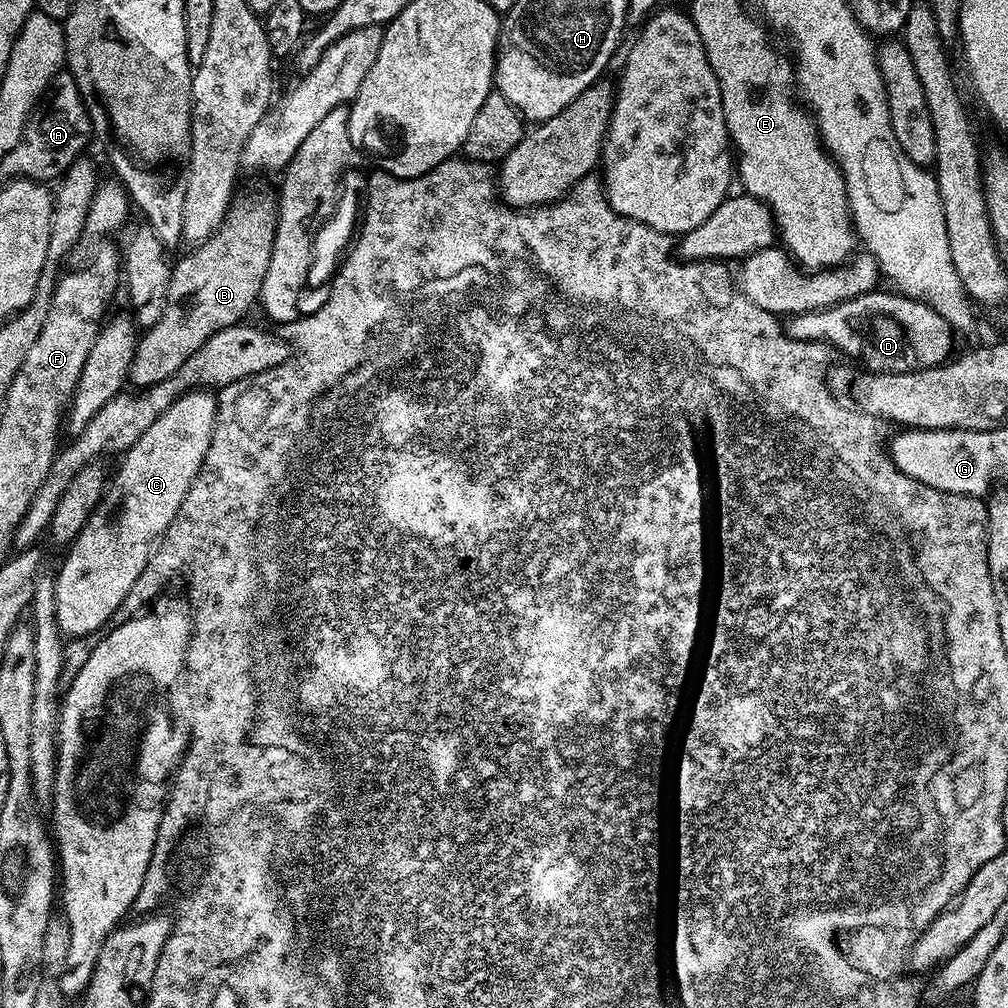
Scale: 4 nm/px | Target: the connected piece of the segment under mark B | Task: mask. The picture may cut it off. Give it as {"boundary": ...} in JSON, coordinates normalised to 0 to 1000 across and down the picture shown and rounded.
{"boundary":[[[246,190],[243,194],[235,193],[226,204],[226,210],[218,222],[218,227],[201,242],[193,243],[188,254],[170,263],[171,271],[165,284],[165,304],[161,315],[153,323],[142,326],[136,336],[131,362],[127,368],[128,378],[136,386],[148,385],[150,381],[161,379],[172,373],[176,367],[216,327],[227,325],[229,321],[239,320],[242,313],[258,297],[260,280],[264,276],[264,264],[268,264],[268,252],[272,248],[272,232],[276,198],[266,190]]]}

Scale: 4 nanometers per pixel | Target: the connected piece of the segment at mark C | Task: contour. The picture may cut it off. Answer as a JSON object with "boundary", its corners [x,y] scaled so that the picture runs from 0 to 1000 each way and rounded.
{"boundary":[[[206,387],[185,389],[144,427],[141,435],[133,438],[133,442],[129,442],[122,449],[120,456],[123,457],[120,458],[115,473],[112,476],[110,473],[103,491],[99,494],[98,502],[89,510],[85,522],[75,531],[74,536],[66,541],[64,548],[67,549],[60,562],[58,561],[54,605],[57,621],[64,632],[83,633],[86,632],[86,627],[98,628],[108,618],[106,615],[115,606],[120,606],[123,594],[129,589],[133,577],[143,568],[153,541],[167,525],[167,520],[173,518],[173,510],[177,510],[192,474],[198,469],[213,422],[214,393]]]}

